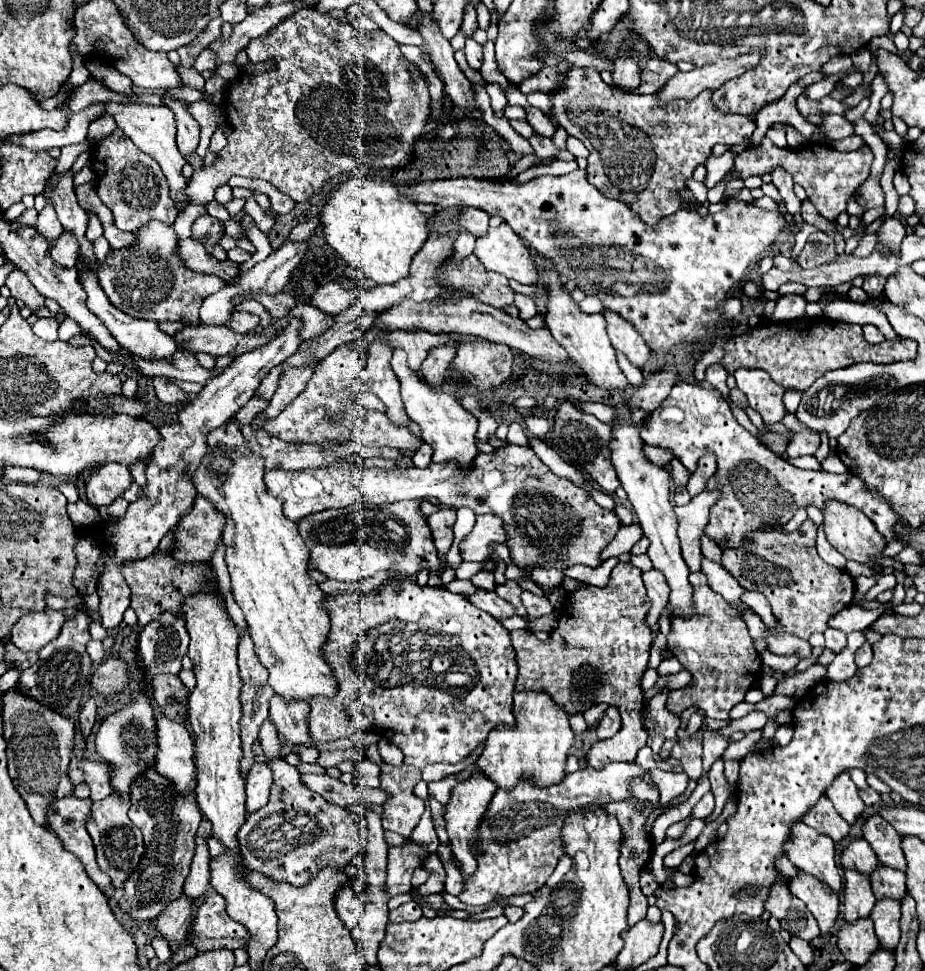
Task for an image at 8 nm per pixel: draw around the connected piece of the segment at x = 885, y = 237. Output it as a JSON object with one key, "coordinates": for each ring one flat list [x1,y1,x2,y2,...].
{"coordinates":[[881,216,881,226,875,230,877,242,879,242,879,252,887,258,887,256,899,256,899,246,901,240,905,238,905,226,901,224,899,218,895,216]]}

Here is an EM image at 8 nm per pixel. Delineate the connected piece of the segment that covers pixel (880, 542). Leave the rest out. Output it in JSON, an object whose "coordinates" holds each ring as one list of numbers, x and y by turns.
{"coordinates":[[827,500,823,508,823,530,829,544,847,560,867,562,869,556,881,556,885,538,871,520,855,506]]}

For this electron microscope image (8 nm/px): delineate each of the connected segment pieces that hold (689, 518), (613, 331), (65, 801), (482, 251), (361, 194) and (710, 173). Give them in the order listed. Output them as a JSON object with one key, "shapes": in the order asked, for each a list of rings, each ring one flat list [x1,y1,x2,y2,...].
{"shapes":[[[705,490,691,498,685,506,675,506,675,514,679,520,679,540,683,550,683,560,687,562,691,572,701,568,701,544,699,536,709,522,709,510,719,500,719,490]],[[603,310,605,322,607,322,607,334,613,344,613,348,621,350,635,366,643,366,649,360,649,346,645,344,643,336,633,328,629,320,619,316,617,312]],[[73,796,57,798,49,804,45,820,47,820,49,830,61,840,63,848,69,850,71,854,75,854,83,862,89,878,101,890,105,890,111,886,111,880,97,866,95,848,93,848,91,836,85,830,85,820,89,820,89,806,91,806,89,798,85,798,85,800,79,800]],[[509,224,489,228,487,234,479,236,473,254,485,268,503,274,509,280,517,280,519,284,533,286,539,280,539,270,535,270,529,250]],[[359,174,341,182,327,194,319,212,321,232,327,244,353,268,377,284,395,284,409,274,411,258,425,244,427,216,419,208,399,194,397,184,385,176]],[[725,152,721,156,715,156,711,154,707,160,705,160,705,166,707,166,707,178,703,180,703,184,707,188,713,188,717,182,723,180,723,176,729,172,729,164,733,162,733,152]]]}

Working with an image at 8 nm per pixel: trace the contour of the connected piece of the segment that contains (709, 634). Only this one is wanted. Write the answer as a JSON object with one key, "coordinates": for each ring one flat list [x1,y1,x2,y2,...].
{"coordinates":[[697,574,689,576,693,586,693,614,689,618,673,618,671,634,667,636,667,646,681,662,681,666,691,674,691,684,667,694,667,710,681,714,683,710,695,706,705,716,727,720,729,710,745,700,745,692,761,680,763,662,759,652,753,646,747,624,743,616,733,610,721,596,717,596,701,576,701,582,695,580]]}

